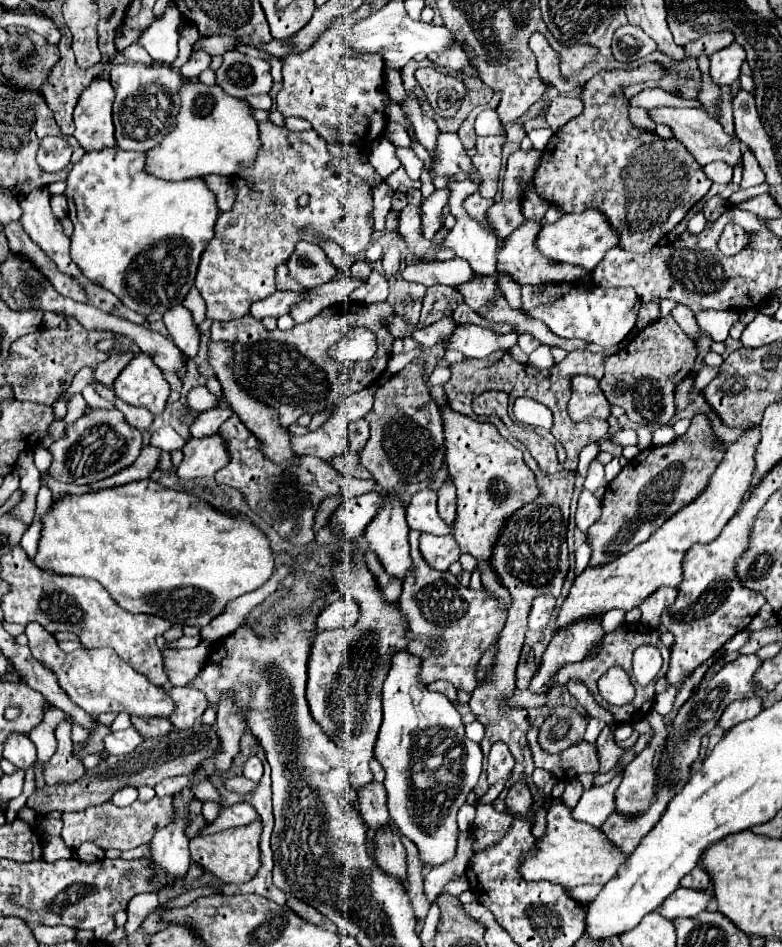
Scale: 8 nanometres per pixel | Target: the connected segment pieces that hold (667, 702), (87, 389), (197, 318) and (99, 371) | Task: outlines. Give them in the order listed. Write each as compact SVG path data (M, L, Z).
M668 686L668 690L666 690L664 694L658 694L658 696L656 696L656 702L654 702L656 712L660 712L662 716L666 716L666 714L672 710L672 704L674 704L674 698L676 698L676 692L678 692L678 688Z
M90 384L84 387L82 390L82 396L86 403L93 409L115 409L115 406L111 402L108 402L107 400L104 400L104 398L100 397Z
M192 288L188 292L188 296L184 298L182 302L190 312L192 312L192 318L196 324L200 324L204 318L206 318L206 310L204 310L204 298L200 298L200 292L196 288Z
M114 352L112 356L108 356L102 364L96 366L96 372L94 372L94 380L106 384L106 386L112 386L114 380L118 378L118 374L124 370L124 366L134 358L132 352Z

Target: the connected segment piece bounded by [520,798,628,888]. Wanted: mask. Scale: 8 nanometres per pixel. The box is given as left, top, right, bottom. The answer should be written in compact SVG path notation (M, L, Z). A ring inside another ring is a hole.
M562 798L550 804L548 810L548 830L546 838L538 840L538 854L526 856L520 868L522 878L526 880L550 880L562 884L566 888L582 886L582 884L600 884L604 886L616 876L616 870L628 858L610 838L596 826L580 822L572 816L572 808L568 808Z

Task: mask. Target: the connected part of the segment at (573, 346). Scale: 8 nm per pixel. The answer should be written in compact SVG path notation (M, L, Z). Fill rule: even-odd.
M476 276L472 282L460 286L458 292L464 296L464 302L466 302L476 314L480 314L480 316L482 316L484 320L488 320L488 322L494 322L494 324L510 324L510 326L516 328L518 334L528 332L528 334L532 334L534 338L538 338L542 344L558 346L558 348L568 350L568 352L572 352L572 350L586 350L586 346L588 346L588 342L584 342L584 340L558 338L556 334L552 334L552 332L548 330L548 326L544 326L544 322L530 318L530 316L528 316L524 310L520 310L520 308L510 308L508 302L506 302L506 296L500 294L500 290L498 290L498 280L496 280L496 276L492 276L492 278L480 278L480 276Z

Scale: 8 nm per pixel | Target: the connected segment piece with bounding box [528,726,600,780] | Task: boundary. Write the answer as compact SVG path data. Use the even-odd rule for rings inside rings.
M534 726L528 732L528 742L532 748L536 768L546 768L548 772L554 774L556 780L570 780L570 778L578 778L586 772L592 772L592 774L598 772L600 758L598 758L596 744L582 740L580 744L574 744L558 754L550 754L540 748L538 730Z

